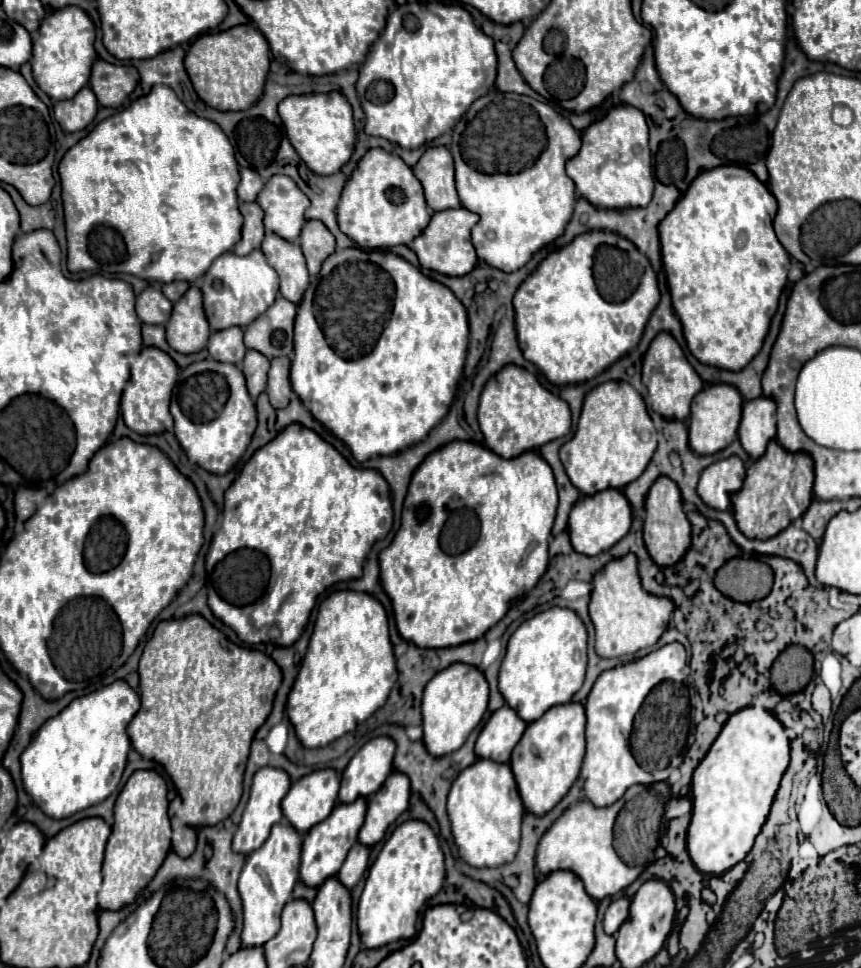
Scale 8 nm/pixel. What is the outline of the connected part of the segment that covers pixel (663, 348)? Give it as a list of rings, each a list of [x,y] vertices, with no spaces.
[[[661,332],[651,342],[645,358],[643,358],[643,384],[649,392],[651,408],[661,414],[665,420],[687,420],[689,416],[689,404],[693,396],[703,388],[703,380],[693,370],[693,366],[687,362],[681,346],[675,342],[675,338],[667,332]]]

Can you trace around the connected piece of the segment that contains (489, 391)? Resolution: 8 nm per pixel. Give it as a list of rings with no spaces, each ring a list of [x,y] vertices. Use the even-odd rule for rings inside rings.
[[[505,366],[499,374],[495,374],[495,378],[491,378],[491,382],[487,382],[487,386],[483,388],[481,400],[479,400],[479,426],[481,432],[485,436],[485,446],[489,450],[493,450],[495,454],[499,454],[501,458],[515,458],[523,452],[531,452],[537,450],[539,446],[565,436],[571,430],[571,412],[565,400],[561,400],[559,396],[551,394],[549,390],[545,390],[537,378],[527,372],[525,368],[519,366]]]

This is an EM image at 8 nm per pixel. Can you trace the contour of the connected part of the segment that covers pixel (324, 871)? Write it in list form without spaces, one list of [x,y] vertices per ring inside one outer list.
[[[359,798],[351,804],[337,804],[335,810],[323,822],[313,826],[305,834],[303,854],[301,854],[301,872],[299,872],[299,878],[305,886],[319,888],[327,878],[337,876],[349,848],[357,842],[359,828],[363,826],[363,820],[365,820],[365,810],[367,810],[367,806],[365,806],[363,798]]]

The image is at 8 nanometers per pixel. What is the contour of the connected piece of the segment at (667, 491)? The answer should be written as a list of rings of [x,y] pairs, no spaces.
[[[661,476],[647,494],[645,512],[647,512],[647,518],[643,526],[643,540],[649,556],[657,566],[663,566],[663,568],[677,564],[685,556],[687,548],[691,546],[691,524],[683,512],[683,500],[677,484],[667,476]]]

